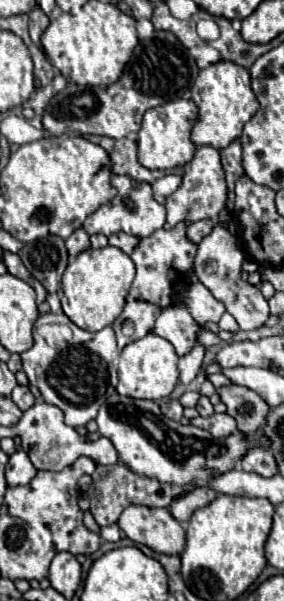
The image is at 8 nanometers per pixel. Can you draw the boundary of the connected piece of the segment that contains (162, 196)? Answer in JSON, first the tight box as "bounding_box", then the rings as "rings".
{"bounding_box":[153,174,181,204],"rings":[[[167,174],[167,176],[163,176],[163,178],[159,178],[159,180],[153,182],[153,198],[159,204],[165,204],[167,196],[171,196],[179,186],[181,186],[181,176]]]}

